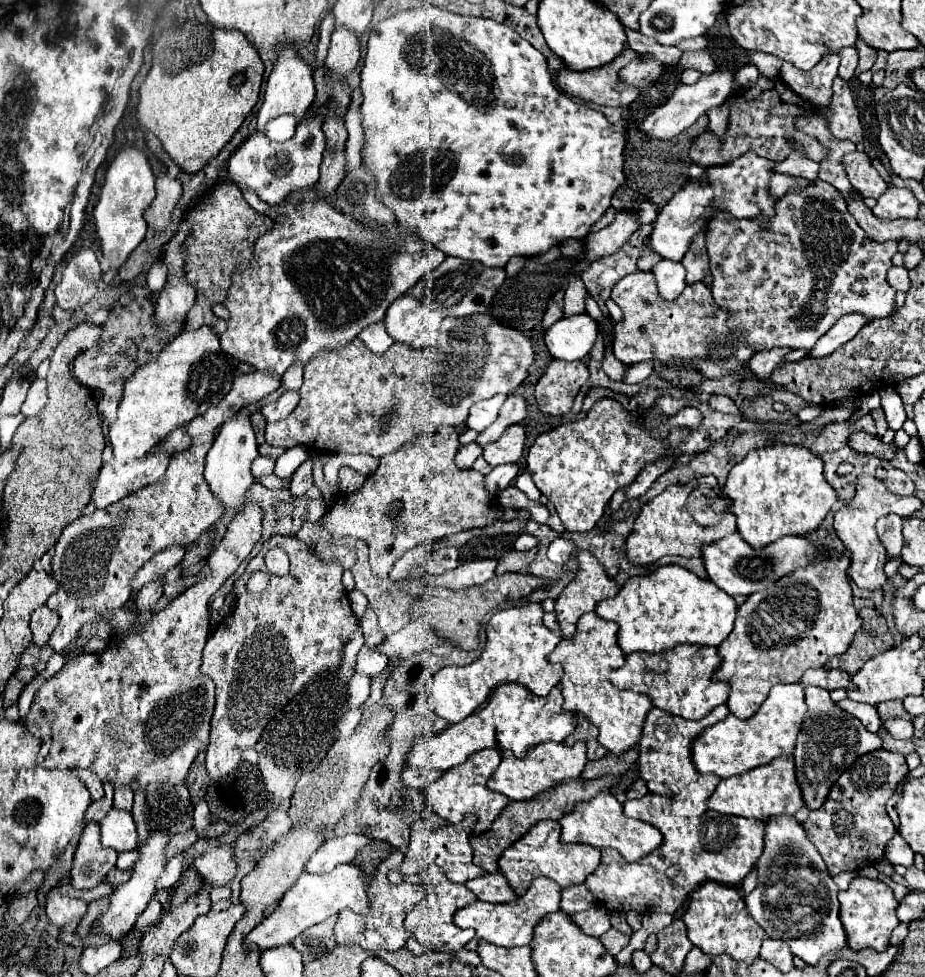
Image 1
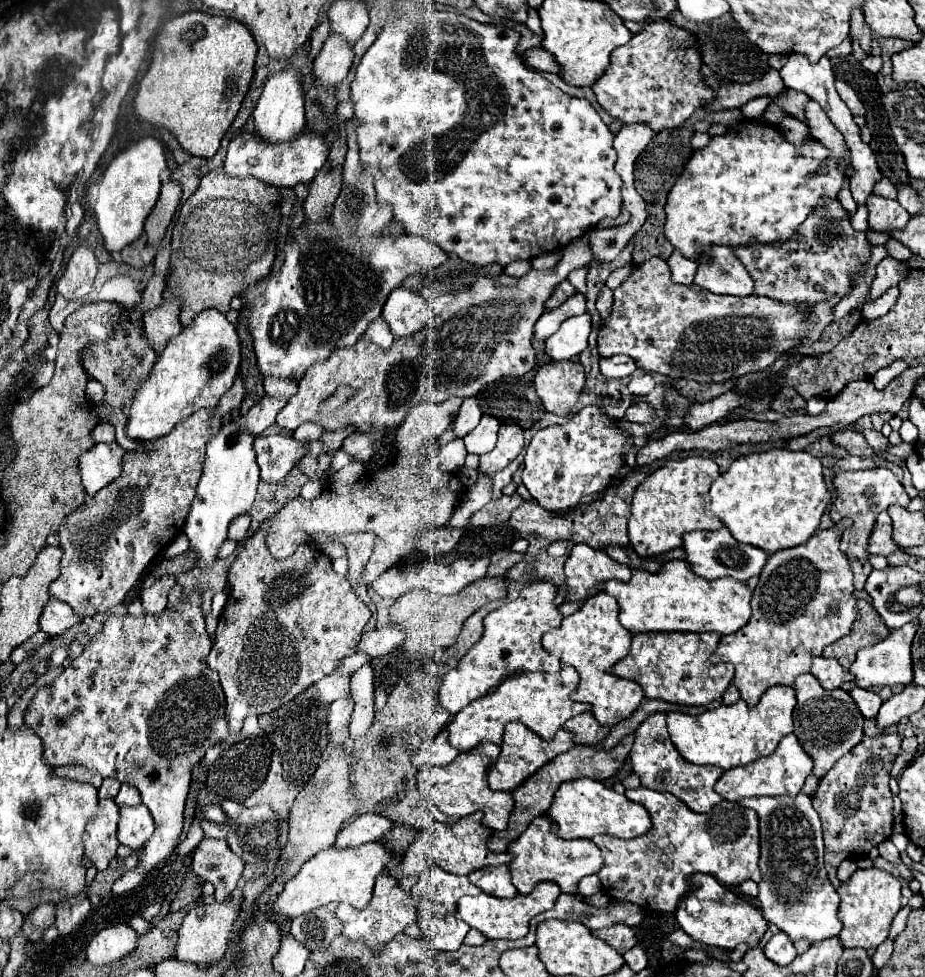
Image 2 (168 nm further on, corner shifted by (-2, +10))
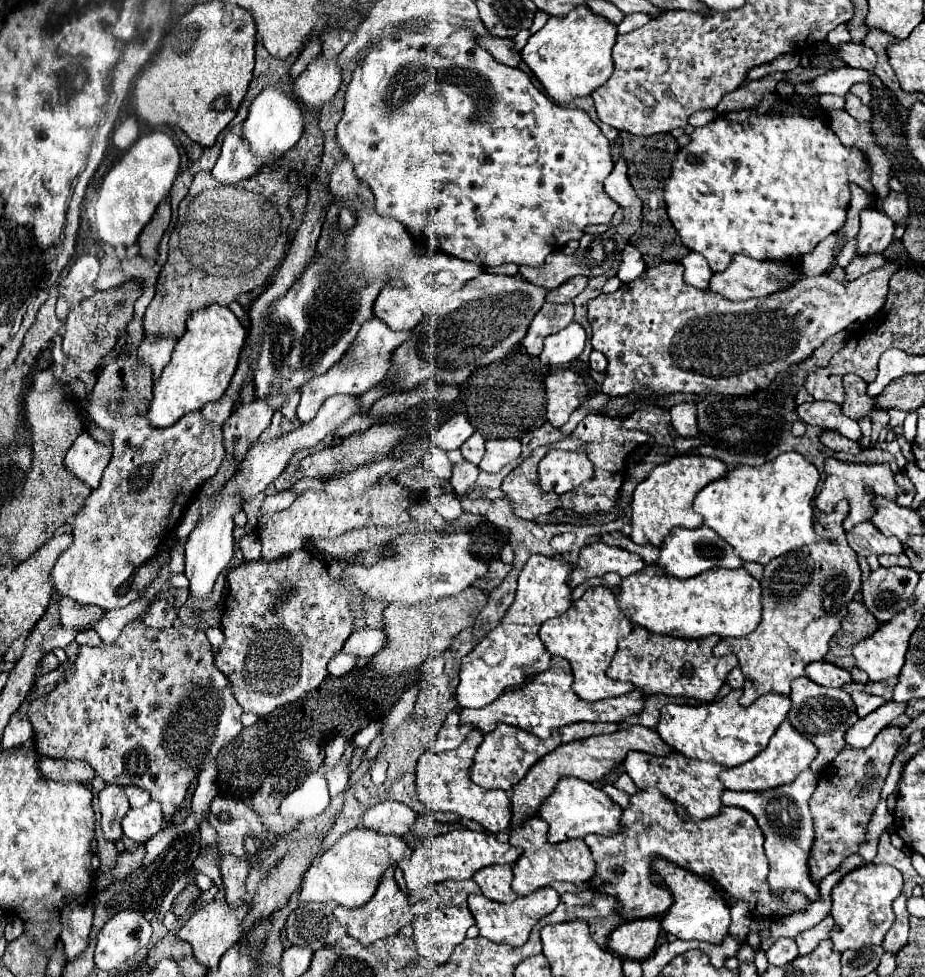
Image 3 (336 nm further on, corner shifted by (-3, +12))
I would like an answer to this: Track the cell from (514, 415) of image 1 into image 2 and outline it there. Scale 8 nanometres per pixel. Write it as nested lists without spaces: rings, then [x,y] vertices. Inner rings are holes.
[[[484,415],[482,421],[478,423],[478,427],[464,437],[466,451],[476,453],[476,455],[484,455],[484,453],[492,451],[496,445],[496,433],[498,433],[500,425],[502,423],[496,417]]]

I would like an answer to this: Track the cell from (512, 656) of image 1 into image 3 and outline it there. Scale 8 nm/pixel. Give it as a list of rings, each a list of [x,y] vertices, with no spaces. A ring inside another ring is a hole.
[[[531,555],[519,573],[519,587],[513,605],[495,629],[483,637],[477,647],[461,661],[457,701],[459,707],[485,707],[493,703],[505,689],[521,685],[529,675],[537,675],[551,667],[551,653],[539,639],[539,627],[553,617],[561,617],[571,607],[569,563],[559,559]]]

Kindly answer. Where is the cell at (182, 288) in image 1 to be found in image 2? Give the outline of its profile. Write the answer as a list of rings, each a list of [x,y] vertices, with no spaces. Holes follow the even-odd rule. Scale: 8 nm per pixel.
[[[172,297],[172,299],[164,299],[160,307],[156,307],[154,311],[142,317],[144,335],[152,345],[152,349],[156,351],[156,355],[160,355],[168,345],[168,341],[182,331],[178,313],[180,313],[180,301]]]

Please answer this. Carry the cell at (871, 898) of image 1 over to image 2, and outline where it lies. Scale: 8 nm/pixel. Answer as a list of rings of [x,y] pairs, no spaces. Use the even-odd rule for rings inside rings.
[[[856,869],[852,877],[842,883],[838,889],[840,895],[840,909],[838,917],[842,919],[844,927],[838,933],[842,947],[862,947],[862,949],[876,949],[880,943],[886,941],[888,929],[892,925],[894,915],[900,911],[900,881],[882,871],[882,869]]]

